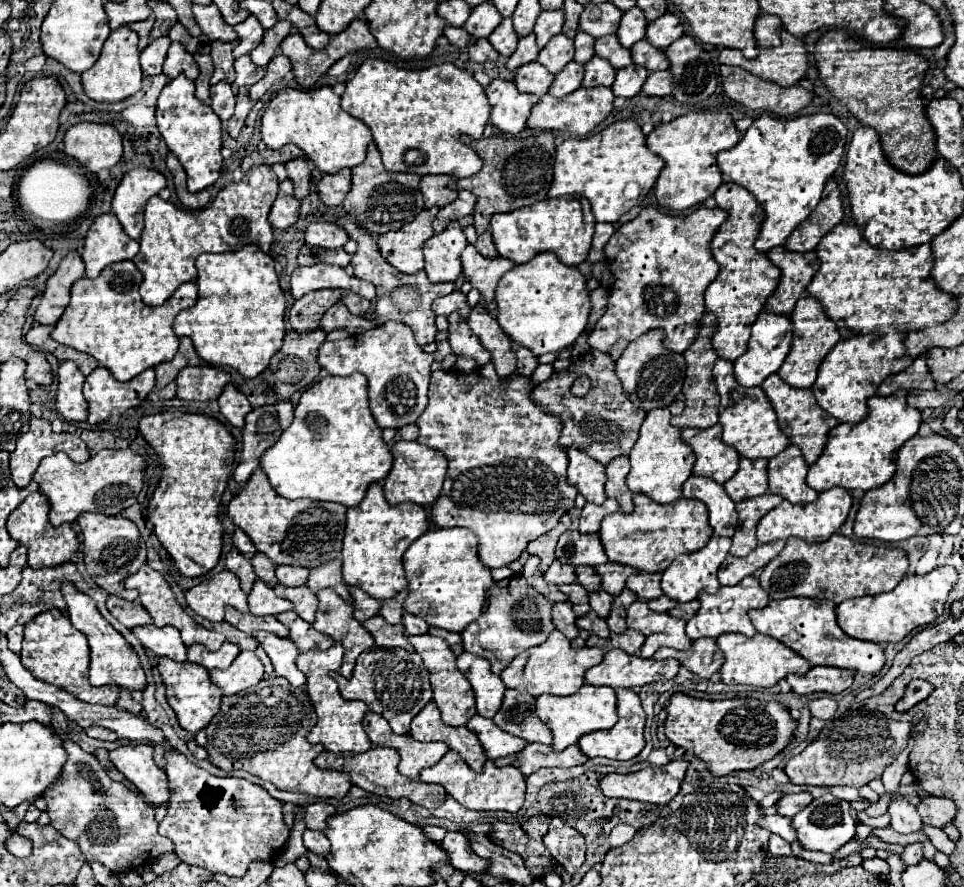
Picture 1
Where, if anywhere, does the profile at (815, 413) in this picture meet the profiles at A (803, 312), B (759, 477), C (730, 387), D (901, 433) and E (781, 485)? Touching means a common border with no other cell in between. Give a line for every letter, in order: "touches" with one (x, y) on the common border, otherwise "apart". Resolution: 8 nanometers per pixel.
A: touches (790, 384)
B: apart
C: touches (775, 413)
D: touches (824, 445)
E: touches (801, 453)

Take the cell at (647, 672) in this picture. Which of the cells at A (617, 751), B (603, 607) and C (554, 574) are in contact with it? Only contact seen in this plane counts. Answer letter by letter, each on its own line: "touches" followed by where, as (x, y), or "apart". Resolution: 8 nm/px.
A: touches (626, 687)
B: apart
C: apart

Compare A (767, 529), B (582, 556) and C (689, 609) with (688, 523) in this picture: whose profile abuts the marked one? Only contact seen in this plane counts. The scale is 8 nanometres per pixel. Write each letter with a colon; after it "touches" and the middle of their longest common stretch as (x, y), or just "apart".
A: apart
B: touches (602, 546)
C: apart

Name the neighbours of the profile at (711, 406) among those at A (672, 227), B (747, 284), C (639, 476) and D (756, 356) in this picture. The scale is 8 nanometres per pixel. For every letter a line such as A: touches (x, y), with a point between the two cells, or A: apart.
A: touches (695, 338)
B: touches (714, 333)
C: touches (678, 414)
D: apart

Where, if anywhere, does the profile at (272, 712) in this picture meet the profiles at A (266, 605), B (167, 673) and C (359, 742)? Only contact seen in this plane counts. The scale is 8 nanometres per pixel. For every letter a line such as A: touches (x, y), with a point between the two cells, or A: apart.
A: apart
B: touches (216, 713)
C: touches (316, 721)

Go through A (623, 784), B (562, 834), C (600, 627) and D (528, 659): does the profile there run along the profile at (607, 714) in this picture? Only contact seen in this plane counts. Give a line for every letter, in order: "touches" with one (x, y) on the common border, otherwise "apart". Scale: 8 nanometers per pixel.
A: apart
B: apart
C: apart
D: touches (560, 695)

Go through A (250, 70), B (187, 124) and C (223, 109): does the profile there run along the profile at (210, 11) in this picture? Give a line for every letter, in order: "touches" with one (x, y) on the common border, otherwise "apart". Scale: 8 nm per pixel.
A: apart
B: apart
C: apart

